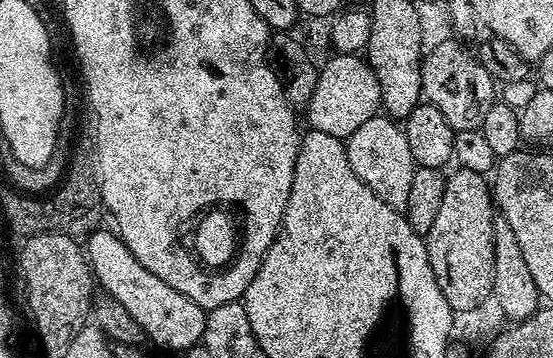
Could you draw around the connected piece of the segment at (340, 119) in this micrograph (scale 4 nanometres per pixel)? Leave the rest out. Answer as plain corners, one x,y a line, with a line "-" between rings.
339,53
330,58
326,65
320,66
315,91
311,91
311,99
304,113
309,120
309,129
327,131
327,135
346,139
367,120
378,116
381,109
381,88
379,79
375,79
375,71
364,56

